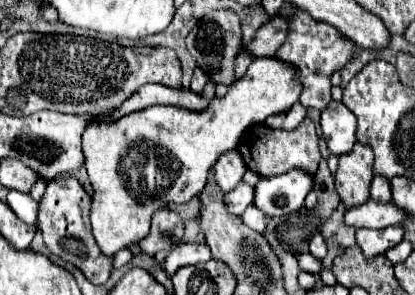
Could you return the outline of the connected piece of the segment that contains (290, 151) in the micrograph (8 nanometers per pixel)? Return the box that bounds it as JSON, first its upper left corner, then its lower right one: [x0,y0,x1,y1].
[243,118,321,176]

